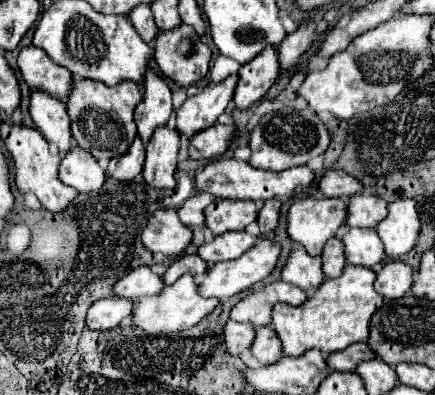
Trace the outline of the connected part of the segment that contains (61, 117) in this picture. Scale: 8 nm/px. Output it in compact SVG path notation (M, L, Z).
M31 90L29 112L37 130L57 152L65 154L71 150L71 120L63 102L51 100L45 92Z

